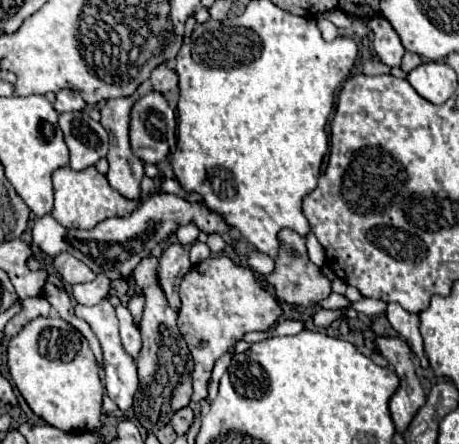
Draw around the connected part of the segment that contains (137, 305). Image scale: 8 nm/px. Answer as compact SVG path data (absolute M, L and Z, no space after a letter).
M140 292L140 294L134 294L134 296L128 300L126 308L128 308L130 314L134 316L134 324L140 322L142 312L144 312L144 304L146 304L146 296L142 296L142 292Z

